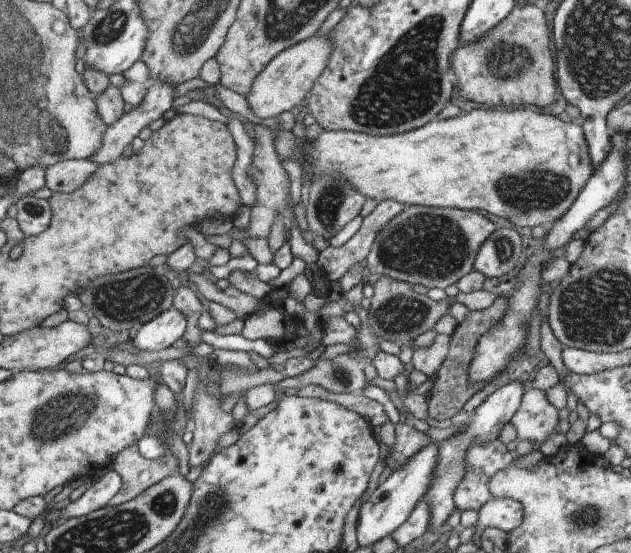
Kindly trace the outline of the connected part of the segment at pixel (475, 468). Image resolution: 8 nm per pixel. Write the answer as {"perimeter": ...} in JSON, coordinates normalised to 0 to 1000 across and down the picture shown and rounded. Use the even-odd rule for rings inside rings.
{"perimeter":[[[794,801],[751,805],[737,814],[740,855],[718,890],[721,922],[761,922],[775,906],[773,873],[792,852],[802,850],[813,834],[811,819]]]}

